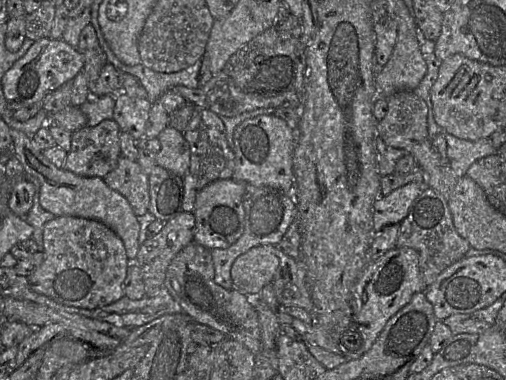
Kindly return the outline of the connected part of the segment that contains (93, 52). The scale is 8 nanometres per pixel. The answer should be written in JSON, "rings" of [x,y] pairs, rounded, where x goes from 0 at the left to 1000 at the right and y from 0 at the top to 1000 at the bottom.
{"rings":[[[180,61],[162,79],[152,129],[166,153],[164,187],[170,195],[178,250],[182,253],[182,237],[213,161]]]}

